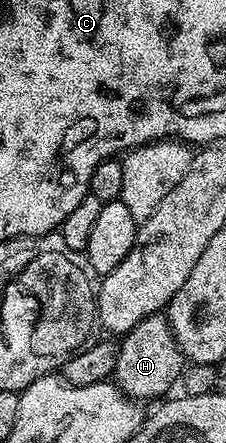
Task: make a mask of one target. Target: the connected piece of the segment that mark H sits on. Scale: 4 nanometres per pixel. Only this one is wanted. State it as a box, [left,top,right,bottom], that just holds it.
[112,314,184,401]

